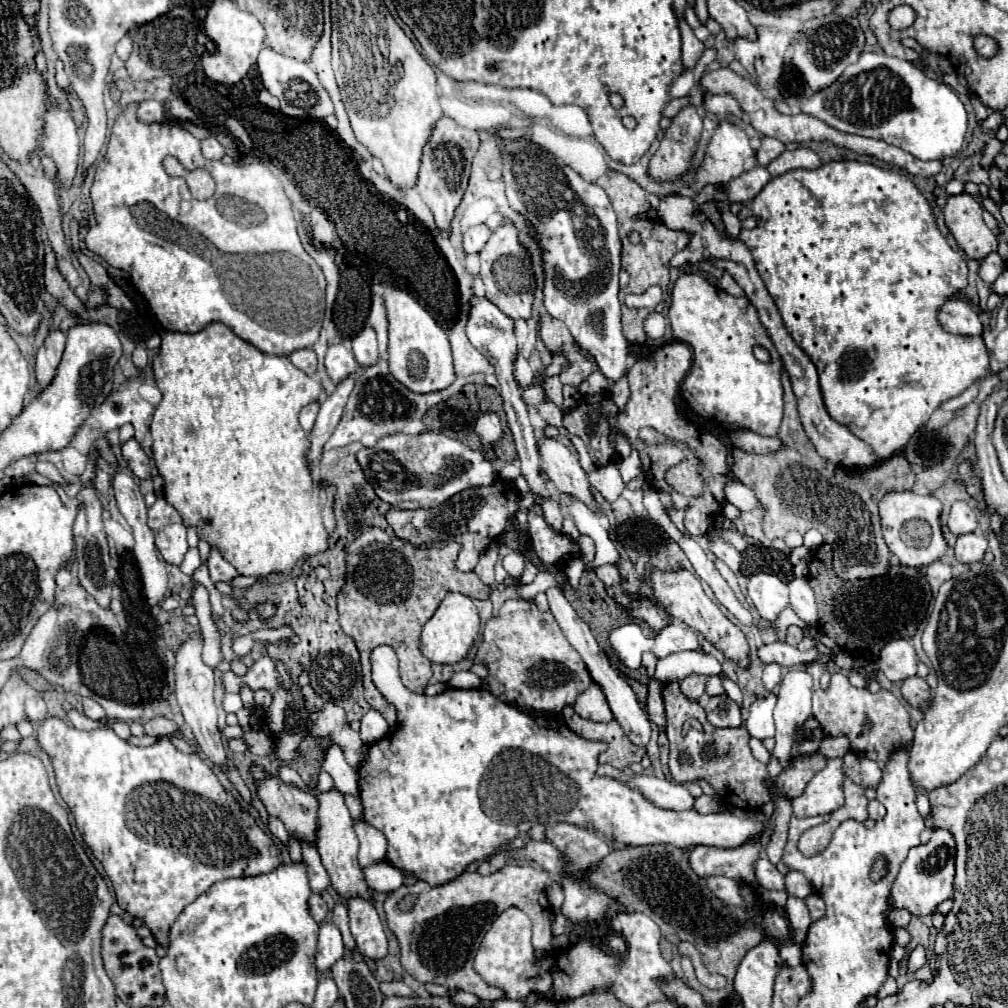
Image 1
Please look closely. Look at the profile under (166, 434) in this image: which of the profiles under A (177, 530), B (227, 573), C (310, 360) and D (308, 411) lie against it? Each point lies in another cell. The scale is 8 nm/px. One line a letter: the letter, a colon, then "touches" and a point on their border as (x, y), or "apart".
A: touches (175, 509)
B: touches (225, 558)
C: touches (299, 368)
D: touches (299, 414)

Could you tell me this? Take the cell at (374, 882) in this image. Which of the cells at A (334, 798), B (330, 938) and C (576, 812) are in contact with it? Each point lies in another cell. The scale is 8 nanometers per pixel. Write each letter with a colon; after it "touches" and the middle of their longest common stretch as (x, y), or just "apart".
A: touches (365, 880)
B: apart
C: touches (394, 866)

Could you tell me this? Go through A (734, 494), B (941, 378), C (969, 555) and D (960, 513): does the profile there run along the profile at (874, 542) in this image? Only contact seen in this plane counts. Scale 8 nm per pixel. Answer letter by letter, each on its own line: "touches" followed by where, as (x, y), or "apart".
A: touches (750, 488)
B: touches (890, 455)
C: apart
D: apart

